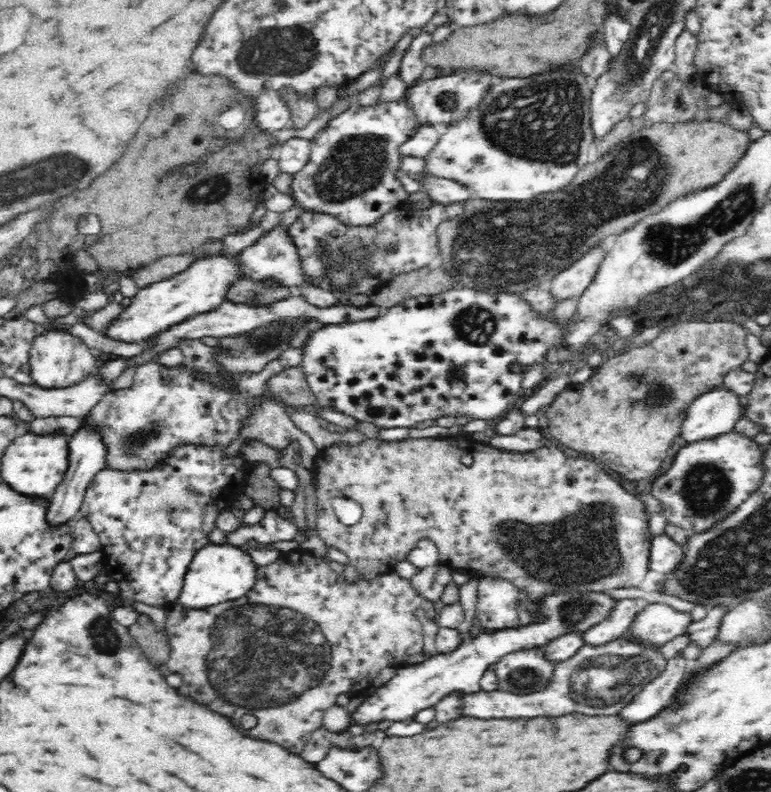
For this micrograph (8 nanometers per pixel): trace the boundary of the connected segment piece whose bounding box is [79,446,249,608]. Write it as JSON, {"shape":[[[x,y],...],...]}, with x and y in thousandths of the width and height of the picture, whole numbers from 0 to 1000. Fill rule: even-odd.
{"shape":[[[239,563],[215,587],[192,596],[156,596],[156,593],[130,593],[109,621],[102,653],[112,655],[127,673],[132,696],[136,697],[134,731],[152,735],[153,754],[161,764],[185,760],[202,766],[226,763],[233,750],[236,730],[244,720],[252,699],[270,687],[267,672],[281,667],[280,653],[285,646],[300,643],[309,621],[298,617],[314,606],[304,606],[307,593],[322,598],[323,585],[306,572],[302,580],[291,574],[288,564],[253,566]]]}

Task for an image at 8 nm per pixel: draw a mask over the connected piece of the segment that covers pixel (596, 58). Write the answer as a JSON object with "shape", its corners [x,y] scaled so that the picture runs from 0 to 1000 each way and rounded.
{"shape":[[[773,38],[763,43],[763,61],[755,73],[751,73],[750,85],[763,98],[773,100],[783,91],[791,73],[792,68],[786,58],[783,42],[781,38]]]}

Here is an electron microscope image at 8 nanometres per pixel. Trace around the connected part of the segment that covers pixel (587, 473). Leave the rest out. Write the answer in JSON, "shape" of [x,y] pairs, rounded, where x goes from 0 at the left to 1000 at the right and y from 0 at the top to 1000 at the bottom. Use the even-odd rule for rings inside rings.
{"shape":[[[588,547],[577,552],[534,553],[514,558],[501,558],[486,551],[475,553],[473,557],[457,562],[453,559],[433,559],[427,566],[414,569],[407,583],[405,601],[410,605],[411,631],[425,634],[428,629],[449,628],[464,633],[470,640],[467,657],[457,664],[444,662],[440,657],[431,657],[431,664],[418,664],[418,682],[422,688],[435,691],[451,702],[451,712],[459,715],[466,730],[485,730],[486,727],[511,721],[516,708],[527,707],[528,699],[540,689],[540,684],[547,679],[558,681],[569,697],[571,712],[582,717],[608,717],[620,727],[650,727],[659,735],[672,739],[674,745],[686,747],[682,758],[682,769],[689,769],[691,755],[720,745],[791,745],[794,742],[830,741],[831,734],[838,727],[840,717],[840,699],[843,697],[844,679],[847,674],[840,669],[840,650],[837,635],[827,630],[817,619],[809,619],[800,602],[786,598],[786,595],[774,582],[765,578],[744,576],[730,567],[715,552],[706,553],[699,567],[681,571],[664,571],[645,567],[634,561],[616,557]]]}

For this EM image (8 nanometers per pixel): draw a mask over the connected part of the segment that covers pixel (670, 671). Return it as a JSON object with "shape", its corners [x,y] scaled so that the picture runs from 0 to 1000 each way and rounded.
{"shape":[[[879,827],[865,832],[864,841],[853,854],[837,861],[822,883],[802,896],[807,909],[820,914],[840,909],[872,886],[878,869],[890,856],[890,832]]]}

